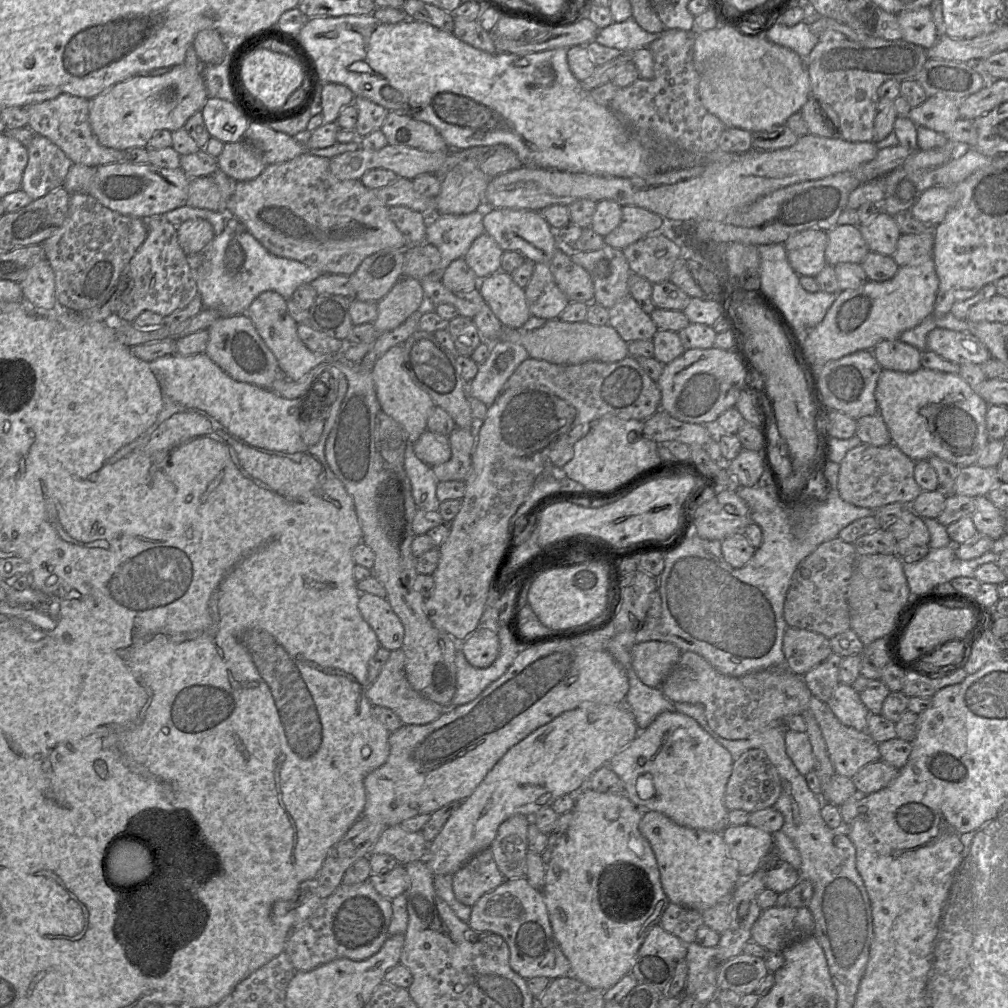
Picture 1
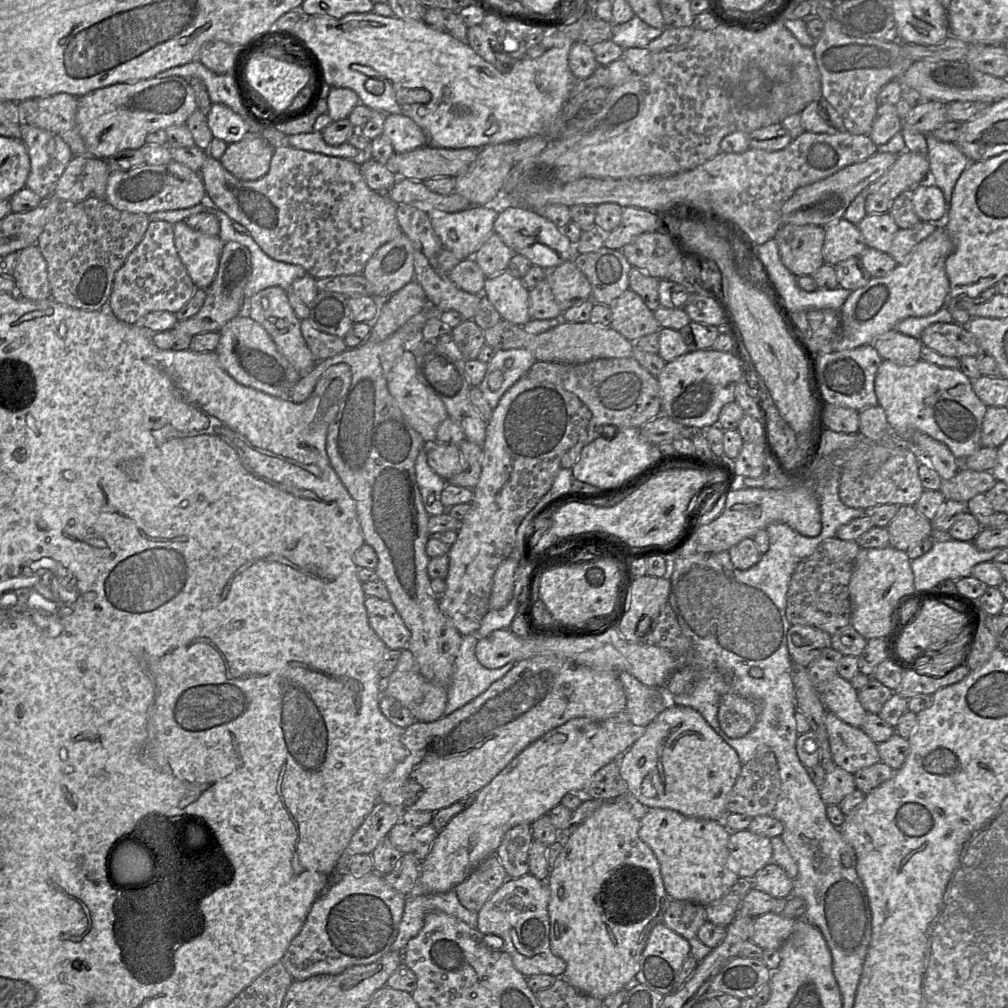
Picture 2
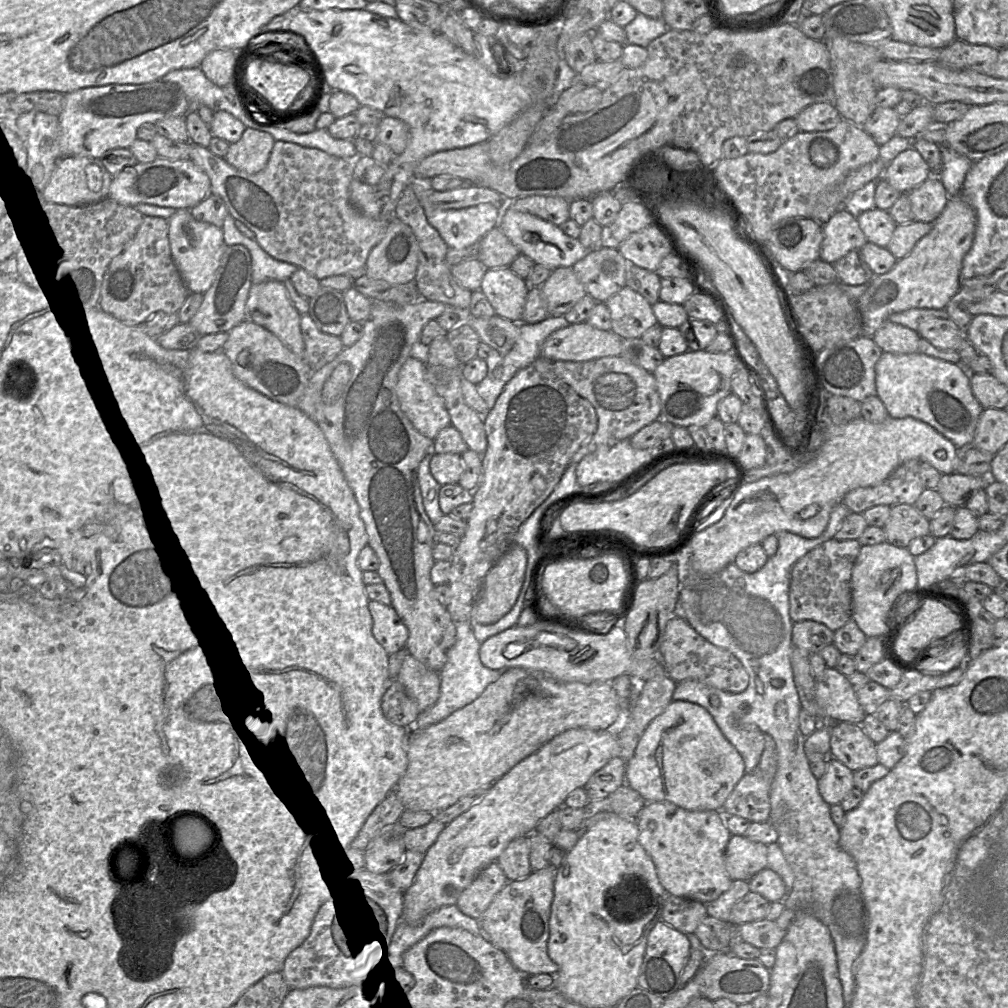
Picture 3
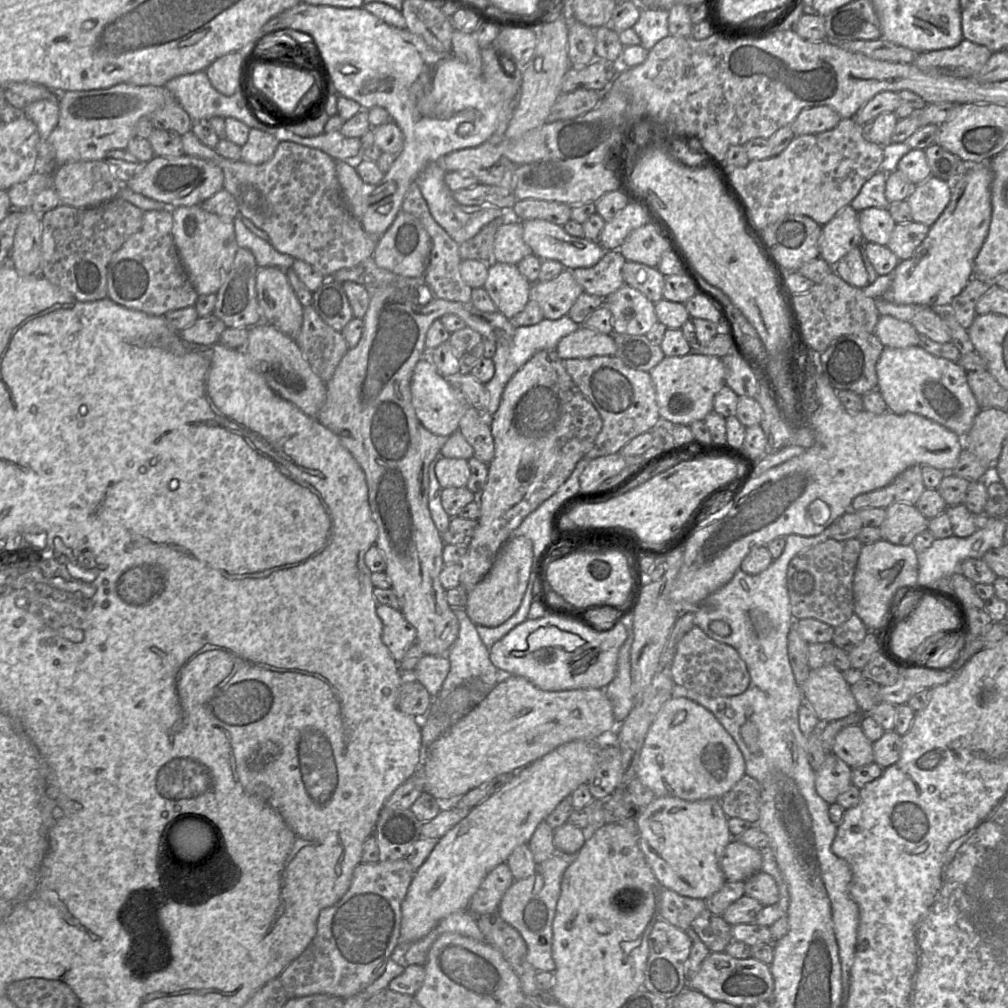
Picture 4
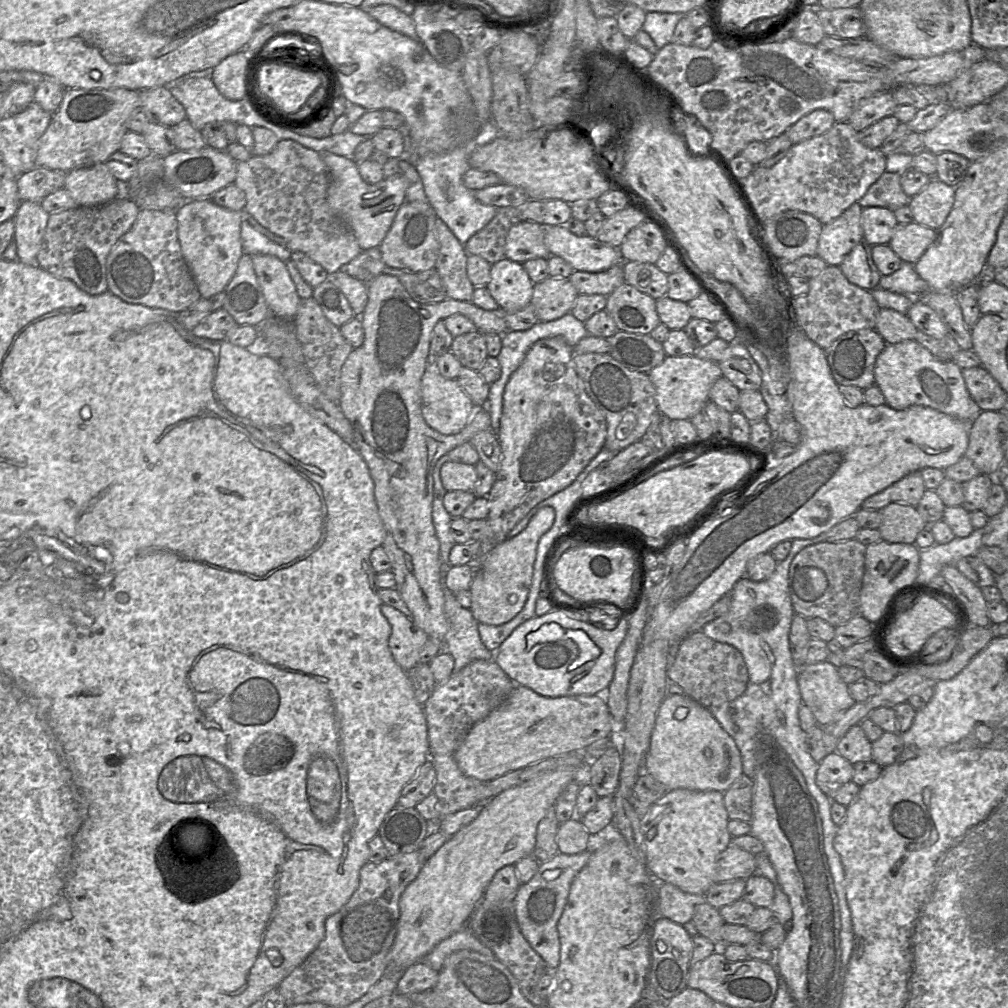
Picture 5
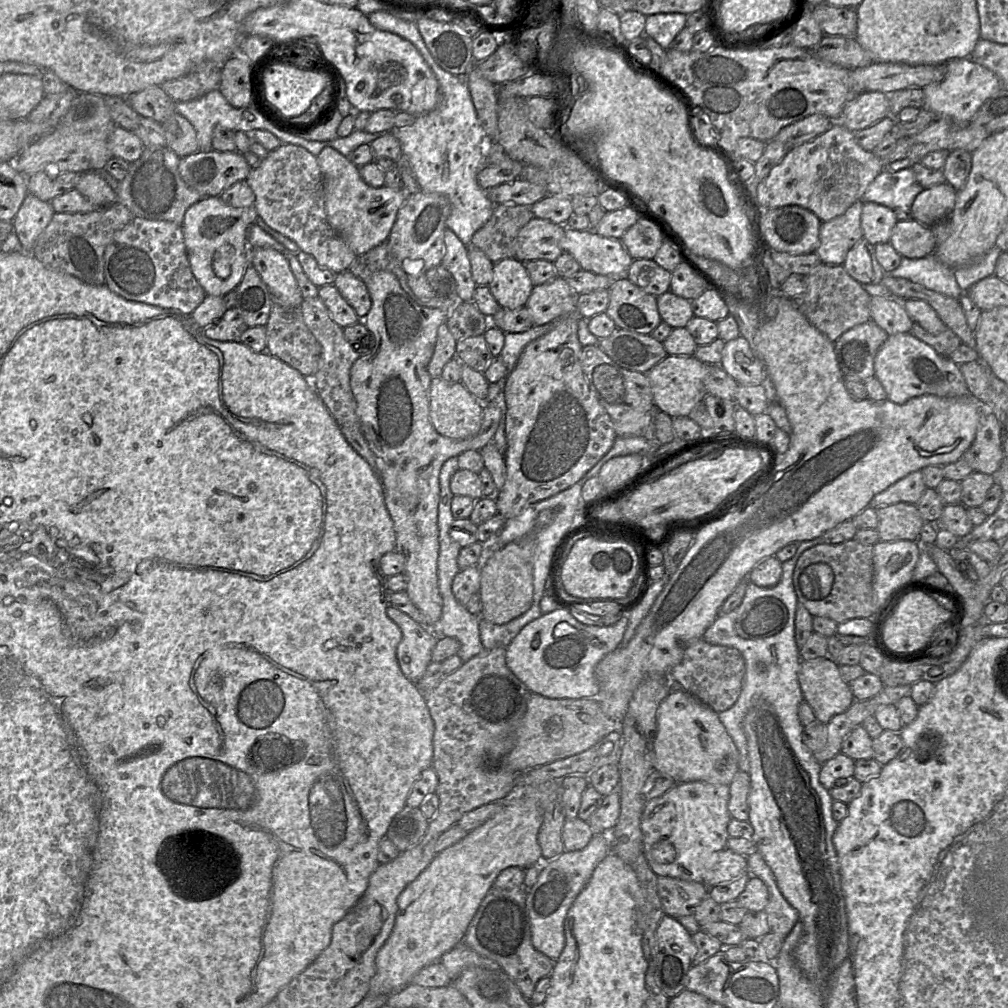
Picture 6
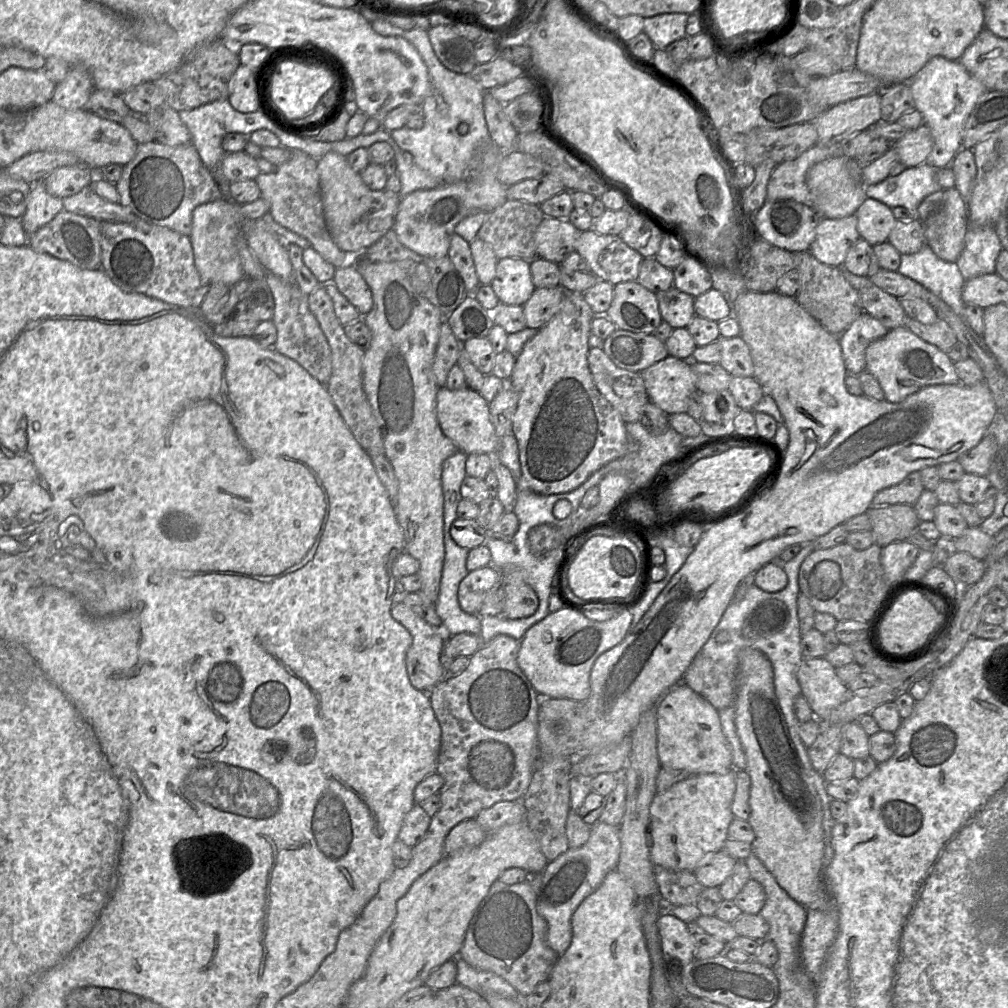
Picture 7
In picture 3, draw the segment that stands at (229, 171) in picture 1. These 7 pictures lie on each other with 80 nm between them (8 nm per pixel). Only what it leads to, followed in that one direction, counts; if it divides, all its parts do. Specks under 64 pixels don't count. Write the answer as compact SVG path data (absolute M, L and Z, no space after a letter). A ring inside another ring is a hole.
M246 128L240 140L230 144L224 159L240 171L256 174L266 167L275 142L267 132Z

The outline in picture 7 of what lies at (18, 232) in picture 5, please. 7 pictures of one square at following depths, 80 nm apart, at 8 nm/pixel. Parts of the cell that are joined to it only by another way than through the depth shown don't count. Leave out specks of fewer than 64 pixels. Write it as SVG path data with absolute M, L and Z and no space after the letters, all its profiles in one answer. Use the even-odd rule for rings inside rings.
M42 181L32 185L26 211L21 217L22 226L28 236L49 223L63 210L59 197L50 195Z

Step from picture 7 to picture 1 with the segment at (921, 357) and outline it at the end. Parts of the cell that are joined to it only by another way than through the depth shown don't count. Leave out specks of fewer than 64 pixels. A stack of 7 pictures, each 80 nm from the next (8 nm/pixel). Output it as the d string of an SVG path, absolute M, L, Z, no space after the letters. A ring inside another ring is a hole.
M921 367L913 373L882 369L875 399L893 444L914 462L938 457L959 468L976 464L990 441L986 428L988 404L959 374L944 373Z

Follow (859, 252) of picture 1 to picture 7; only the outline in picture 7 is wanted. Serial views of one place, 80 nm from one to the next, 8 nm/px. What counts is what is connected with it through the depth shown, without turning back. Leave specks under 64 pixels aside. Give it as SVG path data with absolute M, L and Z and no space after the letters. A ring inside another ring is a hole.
M855 214L840 219L821 218L809 252L828 266L842 267L849 248L859 239Z

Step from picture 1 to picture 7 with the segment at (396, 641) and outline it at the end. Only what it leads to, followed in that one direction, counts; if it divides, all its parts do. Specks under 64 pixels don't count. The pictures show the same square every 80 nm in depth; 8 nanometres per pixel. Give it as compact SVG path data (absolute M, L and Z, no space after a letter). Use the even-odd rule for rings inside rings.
M399 579L396 580L390 613L397 622L408 630L412 637L412 643L407 651L405 659L410 683L418 690L429 692L448 676L448 672L441 665L440 654L447 638L449 638L451 635L444 634L441 629L429 625L407 606L405 606L403 604L403 600L407 594L408 592L403 589Z

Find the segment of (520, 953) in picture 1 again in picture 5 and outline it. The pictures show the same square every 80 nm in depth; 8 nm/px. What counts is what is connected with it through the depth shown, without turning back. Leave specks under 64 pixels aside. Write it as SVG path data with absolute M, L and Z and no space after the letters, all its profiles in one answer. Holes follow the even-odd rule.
M591 848L574 855L558 852L550 860L539 864L537 873L530 881L520 885L512 899L515 918L522 935L550 971L555 970L559 964L560 942L557 923L566 905L571 883L587 864L591 854Z

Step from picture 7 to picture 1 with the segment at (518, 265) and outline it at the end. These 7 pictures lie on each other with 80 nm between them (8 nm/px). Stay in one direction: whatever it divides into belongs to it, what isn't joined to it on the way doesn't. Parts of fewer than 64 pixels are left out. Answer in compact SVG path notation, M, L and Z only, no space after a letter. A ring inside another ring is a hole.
M505 271L482 279L478 290L504 328L522 328L530 318L524 289Z

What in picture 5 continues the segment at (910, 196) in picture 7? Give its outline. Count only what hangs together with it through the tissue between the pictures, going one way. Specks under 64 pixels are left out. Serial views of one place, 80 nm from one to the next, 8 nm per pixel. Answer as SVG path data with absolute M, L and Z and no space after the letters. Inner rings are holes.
M885 171L858 201L862 208L882 207L892 211L909 205L911 197L904 193L899 173Z

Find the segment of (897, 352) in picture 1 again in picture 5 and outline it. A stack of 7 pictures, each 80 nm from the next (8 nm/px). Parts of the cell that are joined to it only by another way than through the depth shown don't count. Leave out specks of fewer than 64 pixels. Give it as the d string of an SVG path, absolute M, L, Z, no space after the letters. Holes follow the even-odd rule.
M886 308L879 310L875 330L887 344L915 340L918 331L907 315Z

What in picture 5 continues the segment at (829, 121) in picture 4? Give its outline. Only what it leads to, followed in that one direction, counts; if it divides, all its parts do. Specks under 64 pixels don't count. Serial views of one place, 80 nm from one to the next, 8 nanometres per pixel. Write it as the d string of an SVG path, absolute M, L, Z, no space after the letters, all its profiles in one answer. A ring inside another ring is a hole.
M816 109L800 118L785 133L793 144L828 132L836 123L833 114L825 109Z

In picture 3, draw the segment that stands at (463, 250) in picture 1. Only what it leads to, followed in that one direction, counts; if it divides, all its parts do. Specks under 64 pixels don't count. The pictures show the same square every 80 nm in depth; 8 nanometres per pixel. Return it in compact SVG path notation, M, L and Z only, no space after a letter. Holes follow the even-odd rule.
M482 203L462 209L441 209L423 205L428 222L439 232L449 248L476 245L498 225L505 205Z

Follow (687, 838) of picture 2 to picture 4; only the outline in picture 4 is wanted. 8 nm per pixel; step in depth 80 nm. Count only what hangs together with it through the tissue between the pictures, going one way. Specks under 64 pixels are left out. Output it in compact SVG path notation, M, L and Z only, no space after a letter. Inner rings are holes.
M673 796L656 797L636 819L636 823L639 846L660 885L679 895L702 900L718 892L727 882L720 865L721 857L734 838L727 821L720 799L687 801Z

